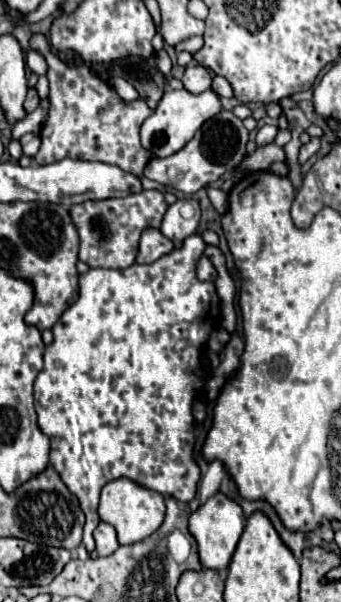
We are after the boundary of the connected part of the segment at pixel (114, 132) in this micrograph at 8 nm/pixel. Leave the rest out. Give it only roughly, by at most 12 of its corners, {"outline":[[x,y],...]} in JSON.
{"outline":[[45,35],[49,115],[39,165],[81,159],[137,177],[153,113],[89,69],[69,67]]}

